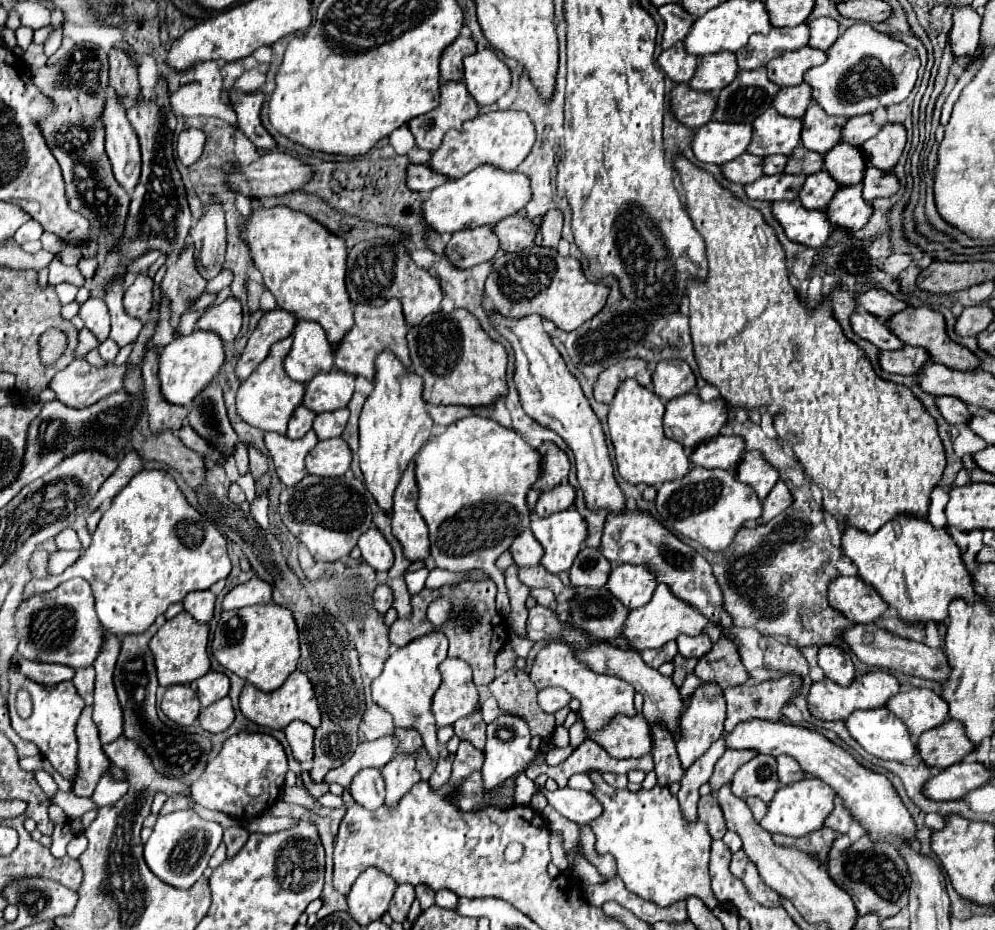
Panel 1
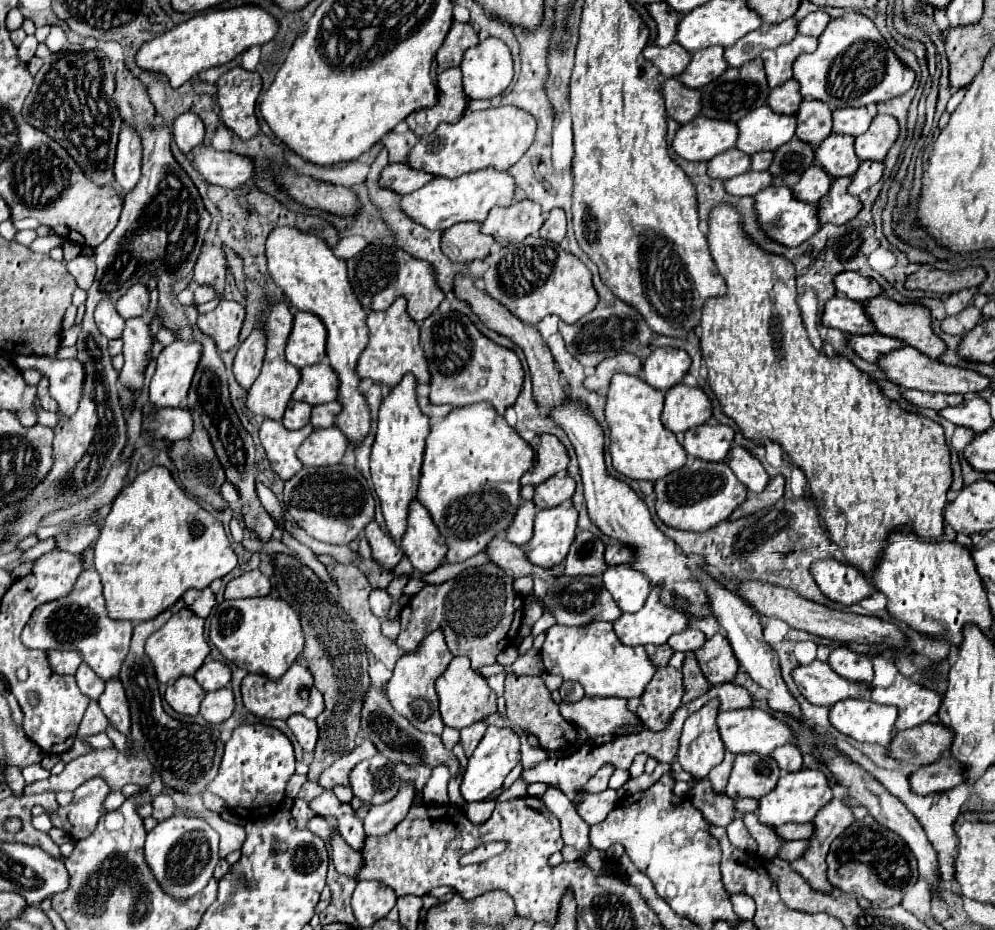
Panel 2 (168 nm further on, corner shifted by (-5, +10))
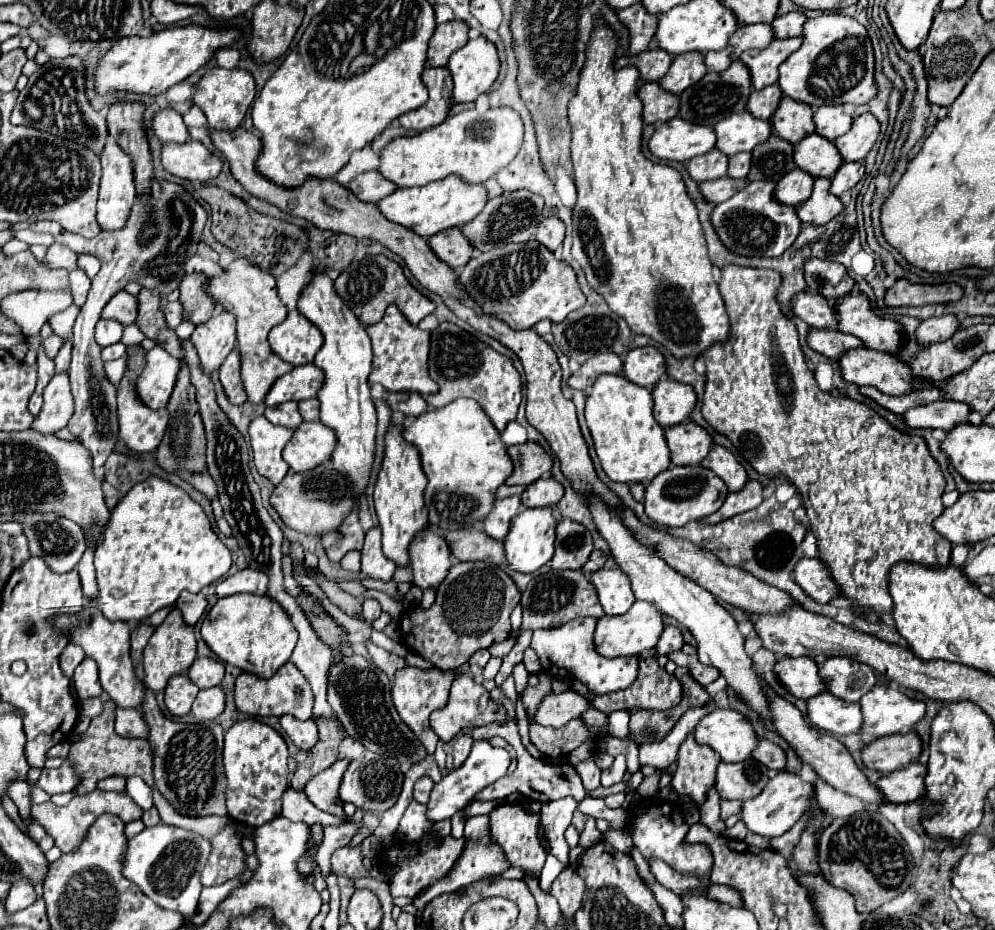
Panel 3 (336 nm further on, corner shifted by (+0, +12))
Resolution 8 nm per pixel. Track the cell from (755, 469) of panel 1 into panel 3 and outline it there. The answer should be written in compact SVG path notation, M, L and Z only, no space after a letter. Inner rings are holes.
M715 445L701 465L711 467L711 471L715 471L715 475L719 475L727 483L729 491L739 491L749 481L745 467L733 457L729 449L721 445Z

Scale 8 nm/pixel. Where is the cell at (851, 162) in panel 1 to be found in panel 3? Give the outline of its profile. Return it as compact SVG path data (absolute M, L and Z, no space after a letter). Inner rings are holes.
M815 133L795 145L795 163L813 177L833 177L843 163L843 157L839 155L839 149L833 147L833 141Z

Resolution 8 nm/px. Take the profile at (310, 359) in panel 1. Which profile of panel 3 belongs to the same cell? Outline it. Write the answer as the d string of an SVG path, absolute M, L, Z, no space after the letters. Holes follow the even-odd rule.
M293 309L287 319L269 333L269 345L283 361L297 367L315 359L323 345L323 335L307 317Z

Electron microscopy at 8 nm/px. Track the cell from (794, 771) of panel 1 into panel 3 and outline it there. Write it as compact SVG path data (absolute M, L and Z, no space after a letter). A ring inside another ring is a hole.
M761 739L761 741L759 741L759 747L757 747L751 755L753 755L757 761L761 761L763 765L767 765L769 769L777 769L777 771L785 769L785 763L787 763L785 751L783 751L779 745L775 745L775 743L767 741L767 739Z

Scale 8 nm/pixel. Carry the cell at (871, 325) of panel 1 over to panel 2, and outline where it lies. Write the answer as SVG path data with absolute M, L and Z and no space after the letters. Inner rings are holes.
M832 297L830 301L826 301L820 321L824 327L840 329L842 333L850 335L874 333L874 327L866 317L864 307L856 301L850 301L848 297Z

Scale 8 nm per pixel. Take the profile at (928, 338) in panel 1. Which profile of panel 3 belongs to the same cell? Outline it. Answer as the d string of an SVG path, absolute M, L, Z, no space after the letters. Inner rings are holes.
M853 291L851 295L845 295L835 303L835 309L839 311L839 331L859 337L869 349L887 353L901 351L901 323L875 315L865 293Z

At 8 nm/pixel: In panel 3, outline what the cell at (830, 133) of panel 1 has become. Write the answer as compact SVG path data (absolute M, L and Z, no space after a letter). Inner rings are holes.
M783 97L779 103L779 109L771 117L775 133L789 143L799 143L803 137L815 133L815 121L813 121L813 109L807 107L807 103L797 103L793 99Z

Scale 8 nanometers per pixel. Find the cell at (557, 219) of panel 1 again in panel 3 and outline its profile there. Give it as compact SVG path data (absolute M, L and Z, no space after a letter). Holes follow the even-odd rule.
M545 217L541 219L539 227L537 227L537 241L543 243L547 249L555 251L561 243L563 243L563 237L565 237L565 225L559 217Z

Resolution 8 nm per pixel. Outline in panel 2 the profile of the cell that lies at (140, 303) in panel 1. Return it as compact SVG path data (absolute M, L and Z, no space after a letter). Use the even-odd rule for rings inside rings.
M134 285L124 297L116 303L116 311L122 319L142 317L148 309L148 289L144 285Z

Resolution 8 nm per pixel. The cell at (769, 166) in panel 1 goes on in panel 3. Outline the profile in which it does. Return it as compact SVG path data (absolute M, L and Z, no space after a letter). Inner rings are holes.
M743 153L743 155L731 155L731 163L729 163L729 175L739 179L739 177L747 177L751 169L751 153Z

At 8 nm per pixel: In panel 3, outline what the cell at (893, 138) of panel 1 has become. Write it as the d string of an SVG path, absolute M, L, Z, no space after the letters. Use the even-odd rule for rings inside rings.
M863 113L855 117L855 123L847 135L835 139L835 147L845 161L863 161L875 145L879 131L881 123L877 121L877 117L873 113Z

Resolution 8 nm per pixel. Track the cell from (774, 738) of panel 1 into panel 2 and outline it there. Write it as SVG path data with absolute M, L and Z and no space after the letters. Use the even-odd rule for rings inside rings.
M756 707L718 713L716 725L718 725L720 737L722 737L722 741L724 741L724 747L726 747L730 753L734 753L734 755L740 755L740 753L770 755L776 747L794 741L794 733L792 733L792 729L790 729L788 725L784 725L784 723L778 721L778 719L774 719L768 711L756 709Z

